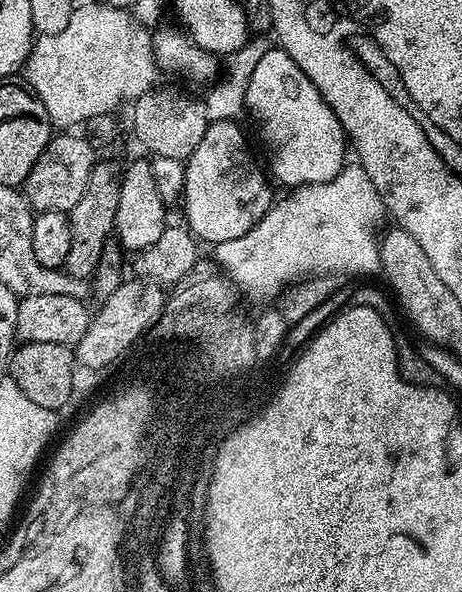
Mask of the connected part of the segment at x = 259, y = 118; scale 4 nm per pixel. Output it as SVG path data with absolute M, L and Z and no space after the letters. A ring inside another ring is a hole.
M273 47L252 66L244 108L247 116L256 120L272 152L270 173L277 182L280 180L287 187L317 185L334 179L334 175L344 170L346 134L342 123L338 123L338 115L334 115L326 99L322 99L318 87L306 79L302 67L298 67L284 49Z

